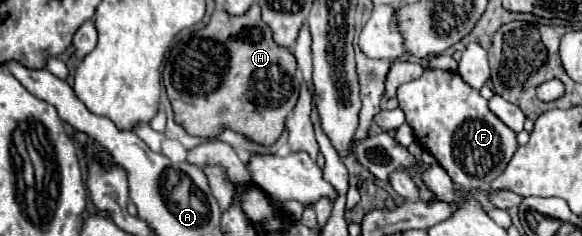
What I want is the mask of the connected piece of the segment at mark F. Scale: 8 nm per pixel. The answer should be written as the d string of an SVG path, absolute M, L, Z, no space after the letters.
M426 69L420 79L408 81L398 89L398 103L406 113L406 123L410 123L414 129L416 141L430 151L438 159L440 167L446 169L450 179L466 191L488 187L506 169L508 161L518 149L516 133L488 109L488 101L476 89L468 87L458 73Z

